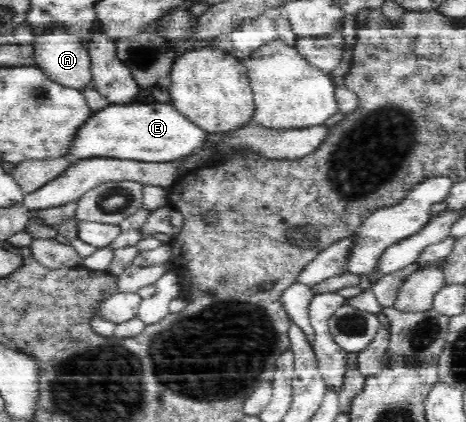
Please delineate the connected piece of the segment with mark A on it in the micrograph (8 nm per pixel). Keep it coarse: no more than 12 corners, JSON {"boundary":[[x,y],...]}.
{"boundary":[[49,27],[35,35],[36,66],[81,91],[91,58],[76,33]]}

